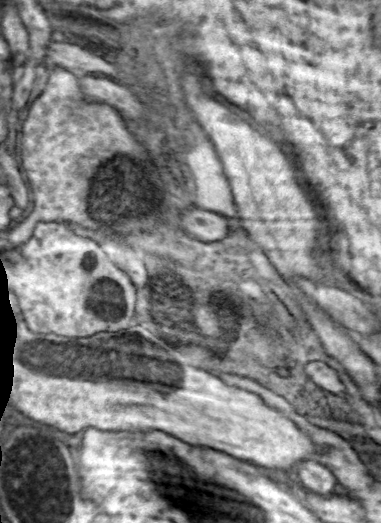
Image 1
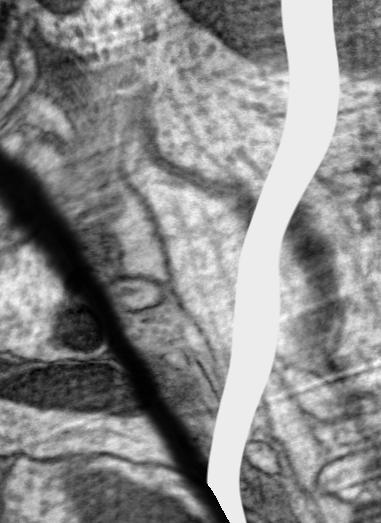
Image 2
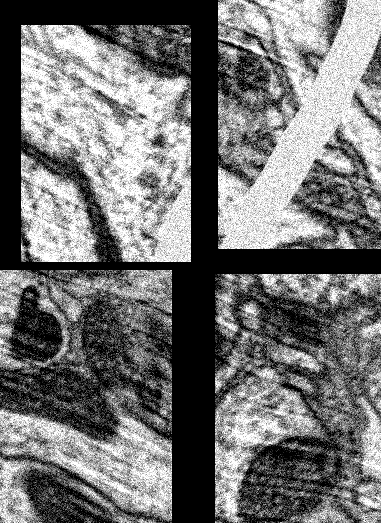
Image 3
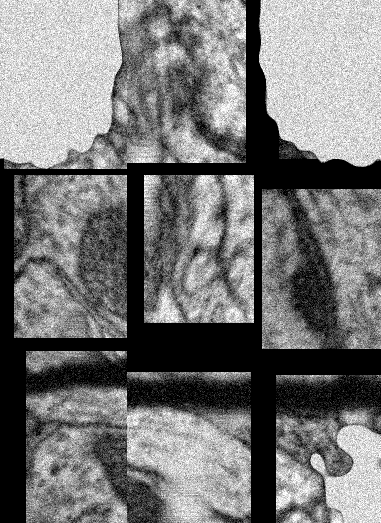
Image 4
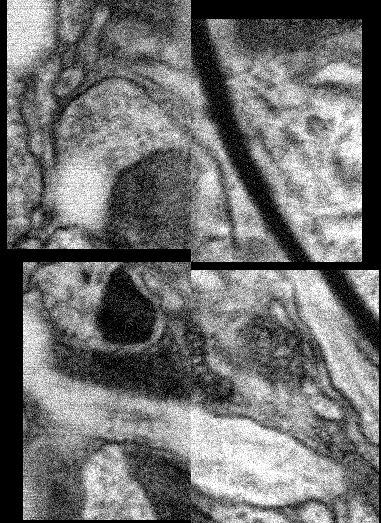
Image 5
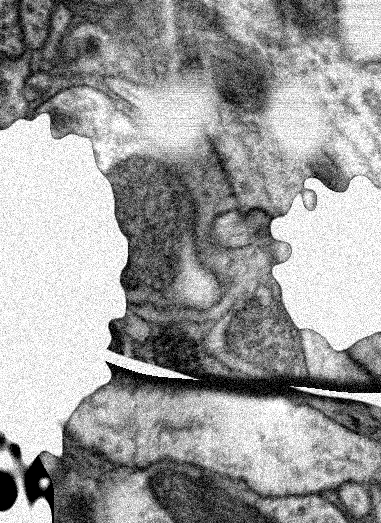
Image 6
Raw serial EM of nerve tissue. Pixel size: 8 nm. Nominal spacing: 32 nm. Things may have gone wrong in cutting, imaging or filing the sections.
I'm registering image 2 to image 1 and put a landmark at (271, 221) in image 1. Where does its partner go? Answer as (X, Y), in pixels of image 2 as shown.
(210, 290)

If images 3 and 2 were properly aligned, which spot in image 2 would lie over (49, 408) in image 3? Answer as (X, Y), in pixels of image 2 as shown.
(87, 400)

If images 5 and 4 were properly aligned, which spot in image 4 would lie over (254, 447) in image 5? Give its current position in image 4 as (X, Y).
(209, 447)

